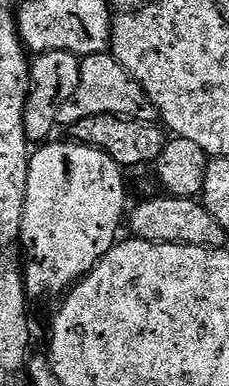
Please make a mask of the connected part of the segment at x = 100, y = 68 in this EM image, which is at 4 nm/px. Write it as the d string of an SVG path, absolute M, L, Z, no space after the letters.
M98 52L92 56L84 56L79 61L79 85L59 112L59 119L64 125L76 124L81 118L89 118L97 114L113 114L125 116L129 120L154 121L157 116L155 103L149 94L121 66L121 62L107 52Z

